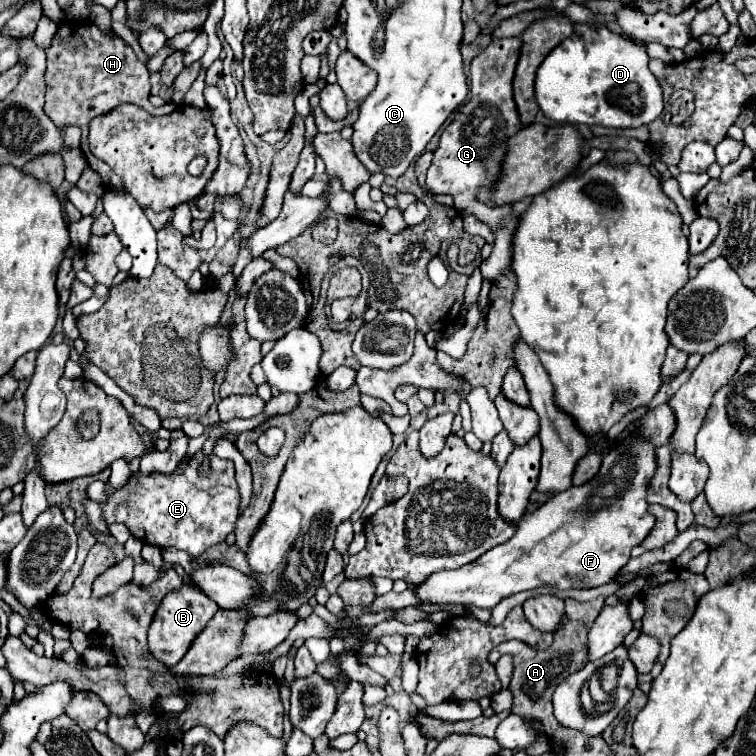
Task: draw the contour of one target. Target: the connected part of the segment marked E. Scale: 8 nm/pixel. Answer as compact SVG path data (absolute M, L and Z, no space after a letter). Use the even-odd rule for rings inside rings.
M198 451L180 471L150 475L136 471L120 489L114 489L106 481L106 501L100 505L106 523L124 523L136 539L160 549L176 547L192 557L200 557L208 547L222 543L234 531L238 519L240 495L234 479L234 463L210 455L212 473L200 477L198 465L202 461L204 453Z

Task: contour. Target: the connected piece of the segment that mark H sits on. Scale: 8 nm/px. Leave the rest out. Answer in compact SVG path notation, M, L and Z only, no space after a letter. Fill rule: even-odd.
M64 21L58 33L52 39L52 47L46 51L46 115L54 121L56 127L64 129L76 125L82 129L82 151L86 155L88 165L102 177L106 189L124 191L122 179L96 155L92 155L88 145L88 125L94 117L110 113L114 107L122 103L134 103L146 107L150 115L164 115L176 109L174 103L166 103L164 107L152 107L150 97L150 71L148 67L136 59L132 47L120 37L110 39L102 31L98 31L88 21Z

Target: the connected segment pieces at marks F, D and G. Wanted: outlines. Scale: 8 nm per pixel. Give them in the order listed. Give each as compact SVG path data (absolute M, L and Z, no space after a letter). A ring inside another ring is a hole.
M638 433L620 439L620 443L612 445L610 451L602 459L602 467L598 475L580 485L570 487L554 497L550 497L542 507L534 513L524 515L518 521L516 533L502 545L488 549L480 559L454 569L454 571L438 571L428 575L420 585L414 587L414 597L418 605L462 605L462 607L486 607L492 609L504 597L510 597L518 591L530 591L542 585L552 585L558 589L588 589L610 583L620 567L628 563L630 551L634 545L642 543L644 537L654 529L656 517L648 513L648 487L656 473L656 445L646 439L640 439ZM600 497L600 503L594 507L594 499Z
M578 23L572 37L554 47L536 75L536 101L542 113L556 123L640 127L652 123L662 111L662 89L648 69L646 51L610 33L606 25L588 27Z
M520 37L492 39L492 43L478 57L472 59L470 99L458 107L454 119L442 131L440 147L434 153L426 177L426 187L432 195L450 195L454 199L454 209L460 215L474 215L492 229L494 233L492 255L480 265L484 279L488 281L496 281L506 271L512 271L512 241L520 221L520 217L512 213L510 203L490 207L476 199L476 195L482 189L494 187L498 175L502 173L502 161L506 157L508 139L524 127L512 95L512 79L520 43L522 43Z

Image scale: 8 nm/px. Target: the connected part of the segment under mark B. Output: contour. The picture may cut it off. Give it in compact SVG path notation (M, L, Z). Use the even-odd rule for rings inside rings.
M184 581L180 589L170 591L162 599L162 603L154 615L154 621L148 631L148 643L150 643L152 655L156 655L168 667L178 663L186 655L192 641L200 635L200 631L204 631L204 627L208 625L208 621L214 617L216 611L218 611L218 605L212 599L208 599L208 595L204 595L204 591L200 591L200 587L196 587L190 581Z

